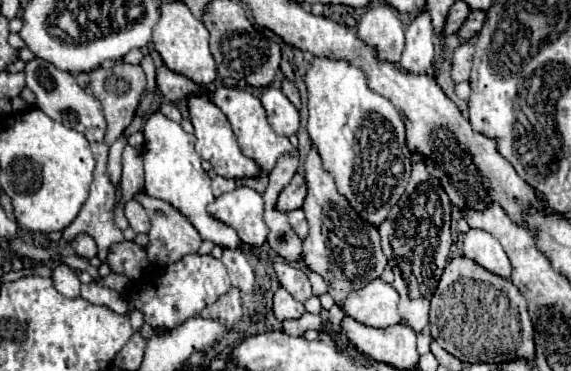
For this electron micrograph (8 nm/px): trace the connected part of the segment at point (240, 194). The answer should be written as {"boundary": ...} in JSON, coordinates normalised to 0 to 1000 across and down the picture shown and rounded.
{"boundary":[[[420,501],[364,550],[364,577],[410,615],[424,658],[452,668],[469,636],[469,609],[459,593],[459,561],[459,528],[434,501]]]}

